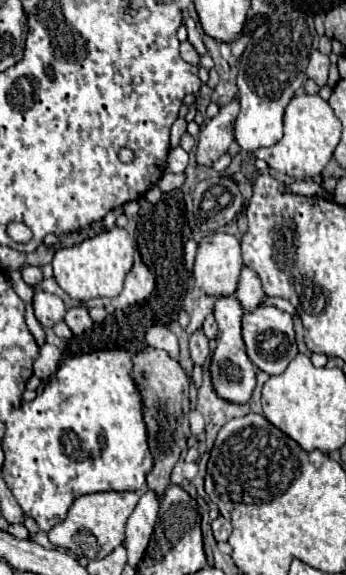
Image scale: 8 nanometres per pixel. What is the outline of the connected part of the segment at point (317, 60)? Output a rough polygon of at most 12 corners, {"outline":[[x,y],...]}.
{"outline":[[312,52],[306,76],[318,86],[328,80],[328,56]]}

